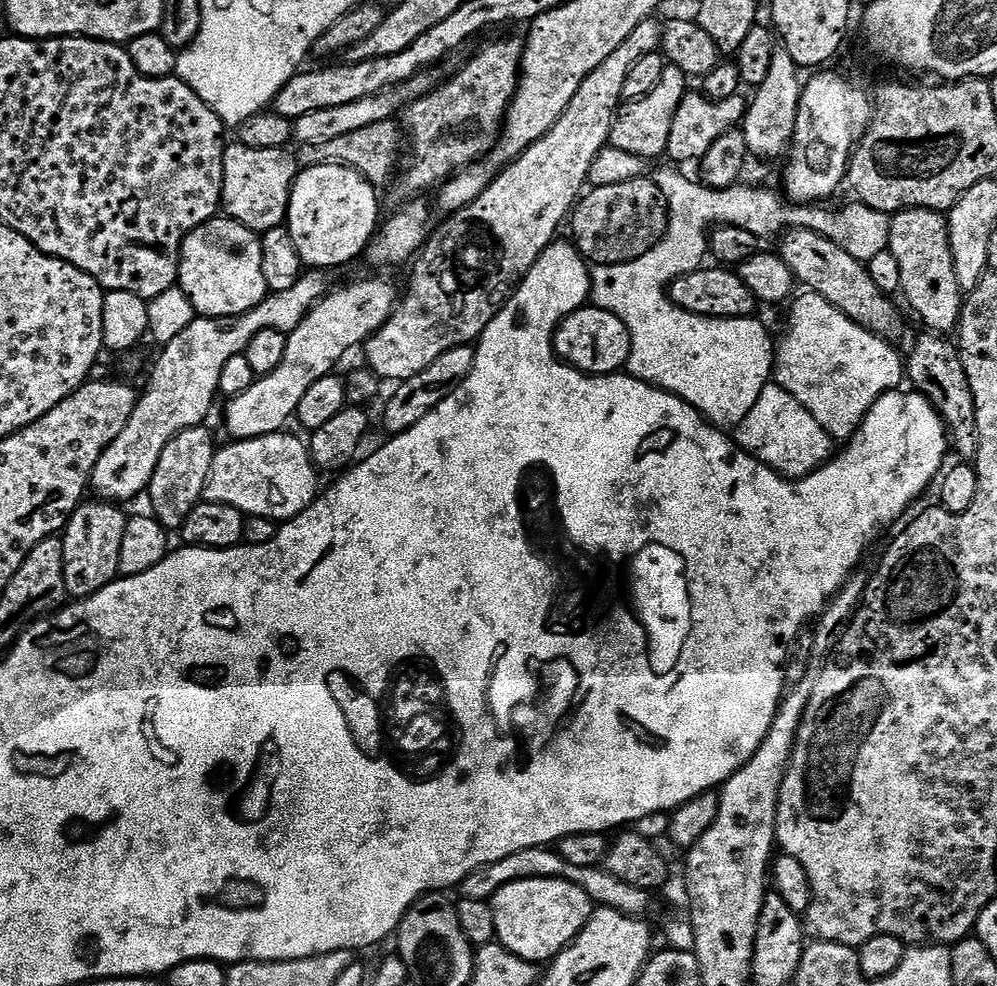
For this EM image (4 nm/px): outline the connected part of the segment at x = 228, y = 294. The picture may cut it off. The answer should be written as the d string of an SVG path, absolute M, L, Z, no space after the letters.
M217 218L198 226L184 240L180 251L180 278L178 286L188 295L200 316L227 318L246 314L258 302L262 302L270 294L266 286L266 278L262 278L262 246L260 236L236 220Z

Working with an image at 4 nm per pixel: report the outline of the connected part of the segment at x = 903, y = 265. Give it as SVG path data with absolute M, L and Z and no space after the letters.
M908 208L895 213L891 217L887 251L894 254L898 271L902 274L900 292L908 299L909 306L920 315L923 327L937 334L955 333L966 296L954 270L945 213L932 212L929 208Z

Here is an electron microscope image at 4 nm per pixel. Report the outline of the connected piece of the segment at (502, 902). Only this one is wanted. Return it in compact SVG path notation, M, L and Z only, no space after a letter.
M519 880L510 882L494 894L490 901L494 910L494 926L496 927L496 940L506 950L510 950L518 958L533 962L551 961L560 955L581 930L586 926L586 922L592 916L594 905L589 896L569 880Z

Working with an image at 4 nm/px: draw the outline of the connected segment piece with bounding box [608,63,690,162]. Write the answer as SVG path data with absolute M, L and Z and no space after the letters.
M665 63L662 78L650 94L640 100L629 100L621 103L616 117L612 120L608 144L618 150L626 150L626 154L640 156L645 162L652 162L655 156L663 157L670 142L670 126L674 122L674 113L678 111L678 102L682 102L684 93L689 91L690 80L678 66Z

